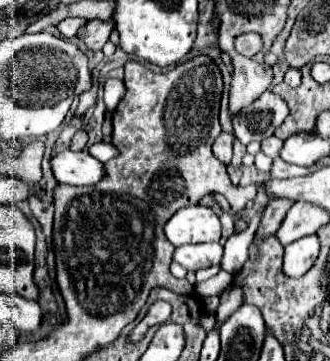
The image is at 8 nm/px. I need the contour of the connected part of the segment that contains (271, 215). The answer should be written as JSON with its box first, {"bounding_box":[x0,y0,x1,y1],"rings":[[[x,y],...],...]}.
{"bounding_box":[257,199,293,239],"rings":[[[275,199],[267,205],[265,213],[263,213],[263,219],[261,219],[261,225],[257,229],[257,237],[263,239],[271,233],[275,233],[281,225],[281,221],[285,219],[285,213],[291,209],[293,201],[285,201],[285,199]]]}

